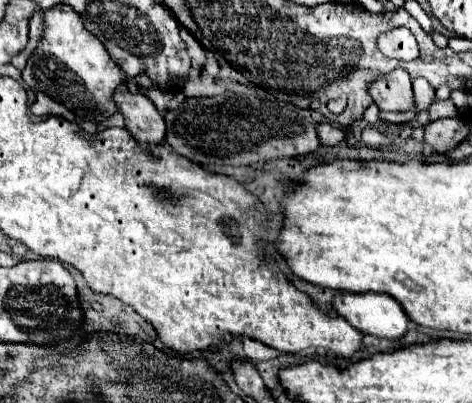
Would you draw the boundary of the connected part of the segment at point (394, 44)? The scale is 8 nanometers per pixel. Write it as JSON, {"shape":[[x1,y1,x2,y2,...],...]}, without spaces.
{"shape":[[404,26,382,32,378,36,378,48,380,48,380,52,396,52,398,60,412,60,414,58,412,52,418,52,418,44,416,44,414,34]]}

